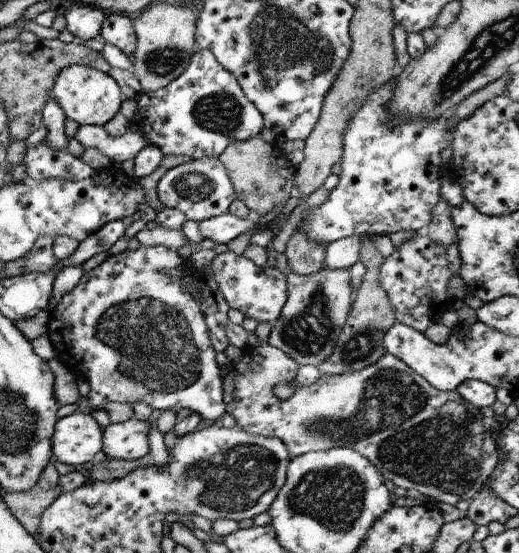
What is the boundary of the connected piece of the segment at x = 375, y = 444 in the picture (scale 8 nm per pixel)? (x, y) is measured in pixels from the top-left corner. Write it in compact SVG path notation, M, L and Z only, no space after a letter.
M268 343L261 344L245 350L243 359L239 363L232 365L231 368L225 370L221 379L223 381L223 399L225 406L231 416L233 416L238 427L246 433L260 434L264 437L277 437L283 441L285 449L289 453L289 459L292 460L296 456L319 450L329 450L333 447L347 447L357 451L362 457L365 457L379 472L383 475L384 480L389 480L397 487L405 490L414 489L419 493L426 495L436 504L439 502L455 506L459 501L471 501L483 488L483 483L487 481L487 477L491 475L491 471L495 469L495 465L499 463L499 454L496 442L493 440L493 429L489 427L488 421L484 419L479 408L474 407L471 403L467 403L465 399L457 391L438 391L435 390L421 375L415 374L406 364L403 364L397 357L386 354L381 357L377 363L373 363L360 371L354 373L345 373L344 375L320 376L313 385L309 387L297 387L295 393L289 399L280 400L273 393L275 385L280 383L289 383L295 381L297 364L293 359L283 354L283 351L272 347Z

